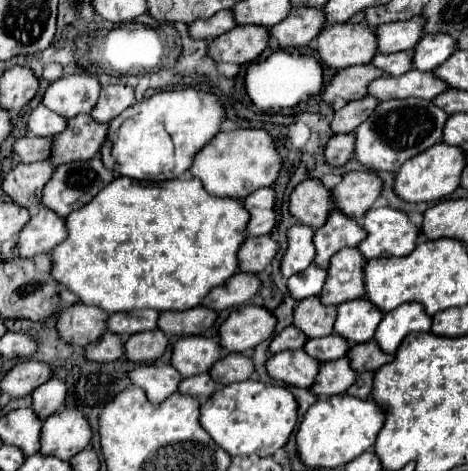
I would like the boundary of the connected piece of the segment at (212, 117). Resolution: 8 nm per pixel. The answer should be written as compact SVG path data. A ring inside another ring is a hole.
M192 88L158 92L144 102L132 104L130 110L110 122L100 156L104 166L118 176L150 182L172 180L190 168L196 150L218 134L222 120L222 104L212 94Z

